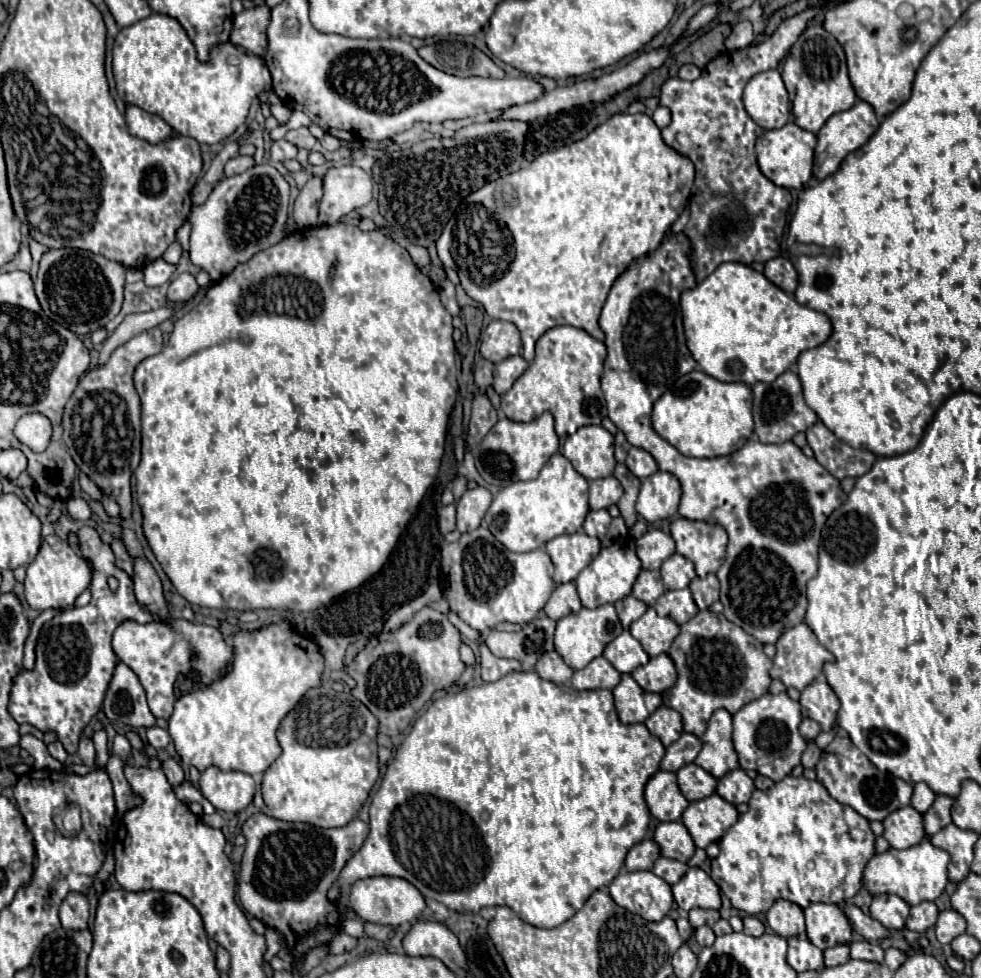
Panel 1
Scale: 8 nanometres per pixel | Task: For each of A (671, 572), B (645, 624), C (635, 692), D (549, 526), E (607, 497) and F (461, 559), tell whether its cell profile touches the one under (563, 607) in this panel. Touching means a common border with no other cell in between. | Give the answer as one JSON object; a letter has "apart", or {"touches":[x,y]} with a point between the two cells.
{"A":"apart","B":"apart","C":"apart","D":"apart","E":"apart","F":{"touches":[548,599]}}

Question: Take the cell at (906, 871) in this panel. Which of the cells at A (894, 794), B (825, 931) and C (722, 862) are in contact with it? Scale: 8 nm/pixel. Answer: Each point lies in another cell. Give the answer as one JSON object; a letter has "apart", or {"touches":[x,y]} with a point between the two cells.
{"A":"apart","B":"apart","C":{"touches":[862,871]}}

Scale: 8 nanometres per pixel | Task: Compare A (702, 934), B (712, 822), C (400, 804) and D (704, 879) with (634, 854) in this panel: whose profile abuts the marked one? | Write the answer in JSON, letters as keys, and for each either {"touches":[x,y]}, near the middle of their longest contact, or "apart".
{"A":"apart","B":"apart","C":{"touches":[630,849]},"D":"apart"}

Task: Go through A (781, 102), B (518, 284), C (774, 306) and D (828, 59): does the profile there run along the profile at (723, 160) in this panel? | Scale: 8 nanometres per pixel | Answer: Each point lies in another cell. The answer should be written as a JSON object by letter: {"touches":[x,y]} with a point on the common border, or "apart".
{"A":{"touches":[744,104]},"B":{"touches":[682,155]},"C":{"touches":[722,263]},"D":{"touches":[794,42]}}

